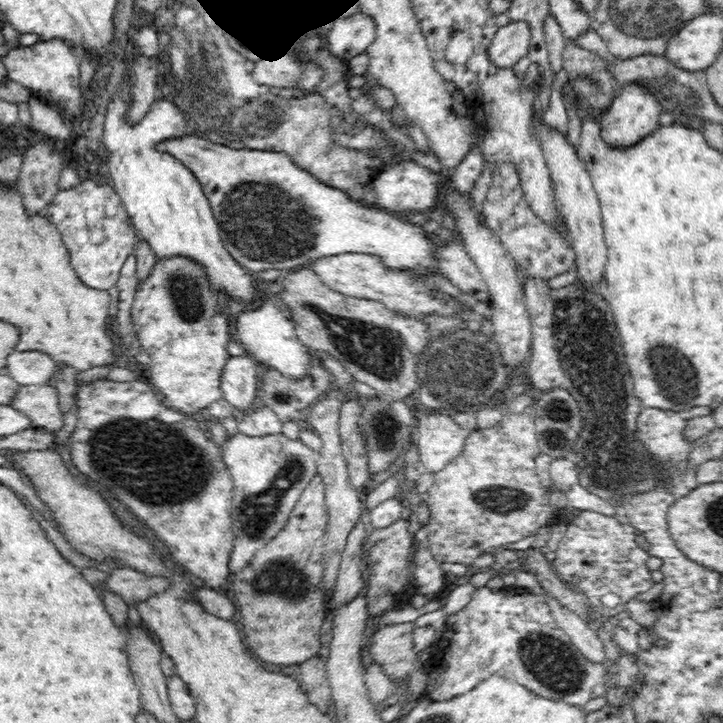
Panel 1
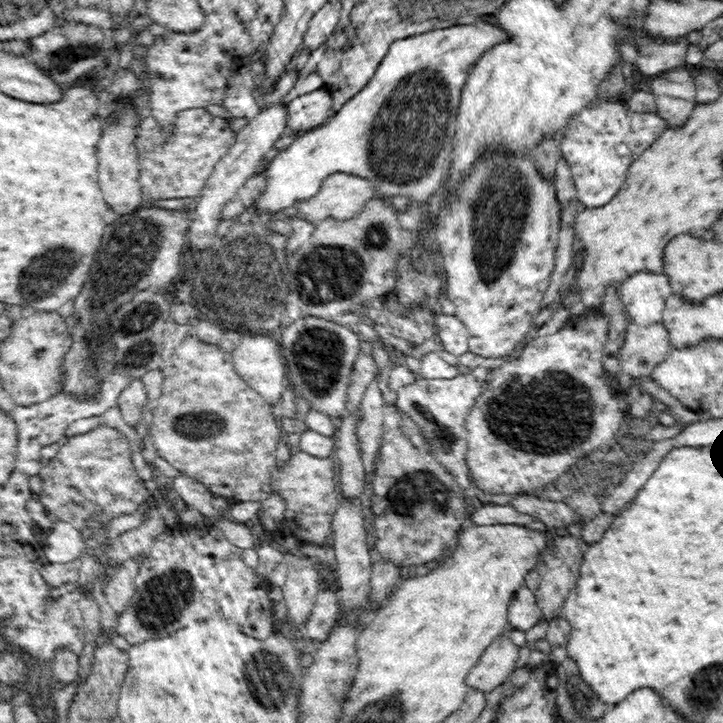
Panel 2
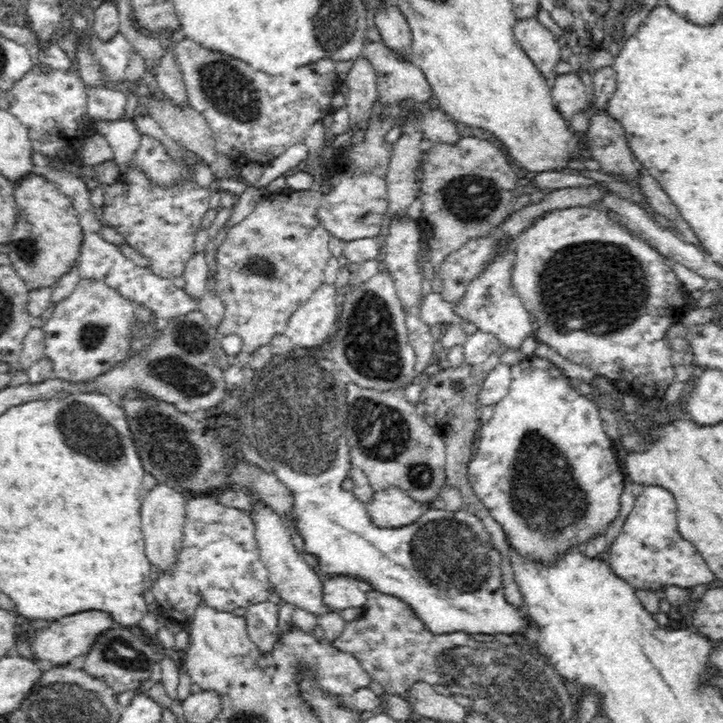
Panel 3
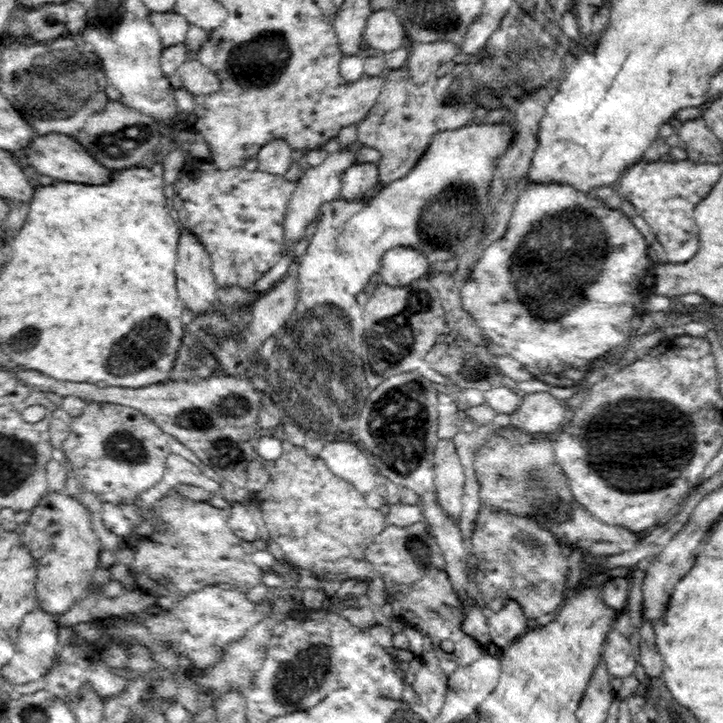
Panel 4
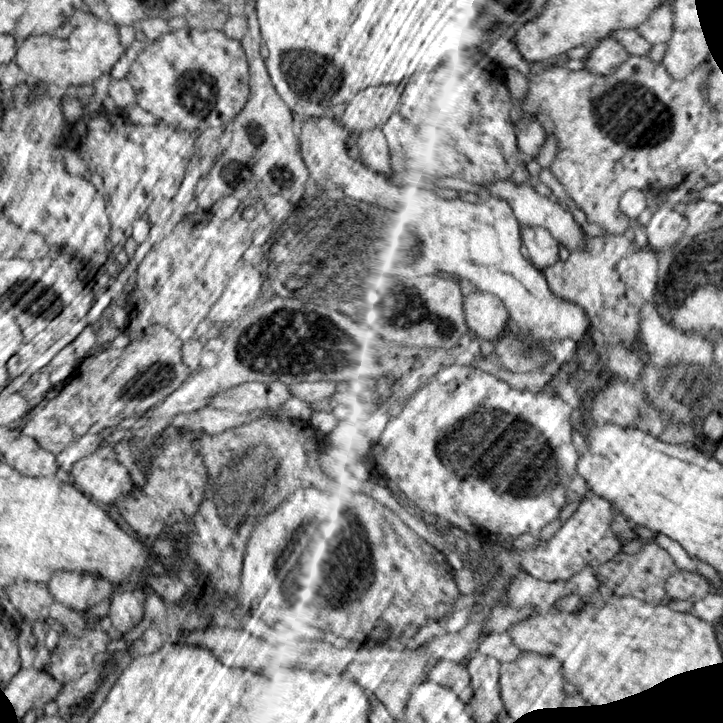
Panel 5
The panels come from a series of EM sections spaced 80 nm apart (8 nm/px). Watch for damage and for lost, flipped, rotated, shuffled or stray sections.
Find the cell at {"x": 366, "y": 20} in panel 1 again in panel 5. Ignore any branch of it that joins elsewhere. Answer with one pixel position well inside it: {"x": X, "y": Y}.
{"x": 666, "y": 228}

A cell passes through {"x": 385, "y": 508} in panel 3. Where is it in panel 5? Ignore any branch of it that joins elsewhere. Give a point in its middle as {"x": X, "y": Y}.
{"x": 485, "y": 317}

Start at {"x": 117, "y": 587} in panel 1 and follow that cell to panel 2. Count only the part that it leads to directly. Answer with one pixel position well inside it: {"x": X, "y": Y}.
{"x": 555, "y": 514}

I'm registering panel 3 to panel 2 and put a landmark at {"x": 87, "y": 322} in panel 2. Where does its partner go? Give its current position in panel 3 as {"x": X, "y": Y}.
{"x": 131, "y": 375}

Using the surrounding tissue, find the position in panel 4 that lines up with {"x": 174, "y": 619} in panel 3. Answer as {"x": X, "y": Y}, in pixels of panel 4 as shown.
{"x": 188, "y": 169}

